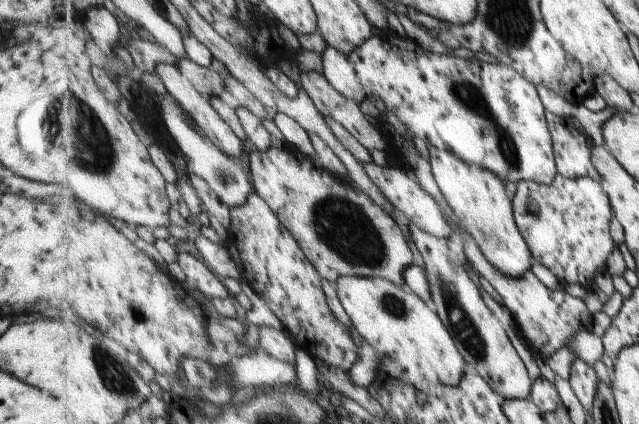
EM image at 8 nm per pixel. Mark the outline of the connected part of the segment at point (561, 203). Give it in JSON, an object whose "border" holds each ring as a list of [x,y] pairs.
{"border":[[[558,174],[554,183],[550,185],[542,185],[541,183],[536,183],[533,181],[524,181],[518,183],[518,188],[513,196],[513,204],[515,211],[515,219],[517,220],[518,227],[521,228],[522,235],[525,236],[526,241],[530,246],[530,251],[532,252],[533,257],[546,268],[548,268],[551,273],[556,276],[563,285],[568,284],[580,284],[585,288],[595,289],[594,279],[595,277],[602,272],[606,273],[606,261],[608,257],[614,253],[614,249],[618,248],[618,245],[614,243],[612,239],[612,233],[610,233],[610,223],[612,223],[612,215],[615,215],[613,211],[613,204],[609,198],[609,192],[605,190],[601,180],[592,179],[591,177],[585,178],[569,178],[565,175]]]}

